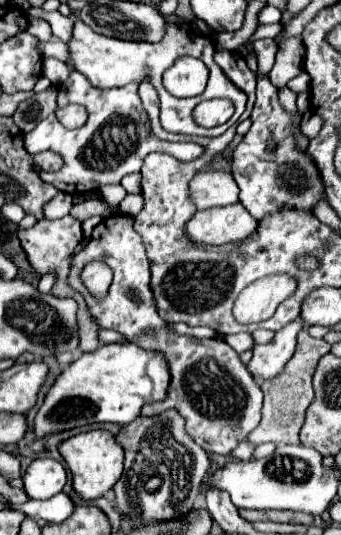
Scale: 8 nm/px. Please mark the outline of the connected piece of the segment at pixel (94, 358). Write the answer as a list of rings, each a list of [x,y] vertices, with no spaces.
[[[103,344],[93,352],[83,352],[69,368],[65,368],[45,396],[35,418],[37,438],[75,426],[95,422],[133,422],[141,408],[149,402],[161,402],[171,382],[169,364],[163,352],[145,350],[137,344]]]

